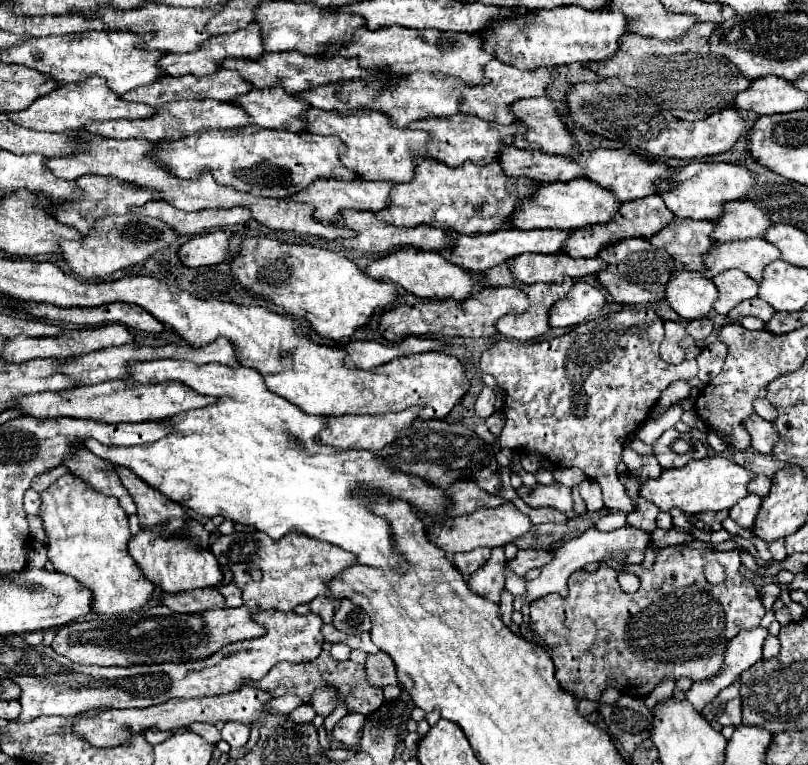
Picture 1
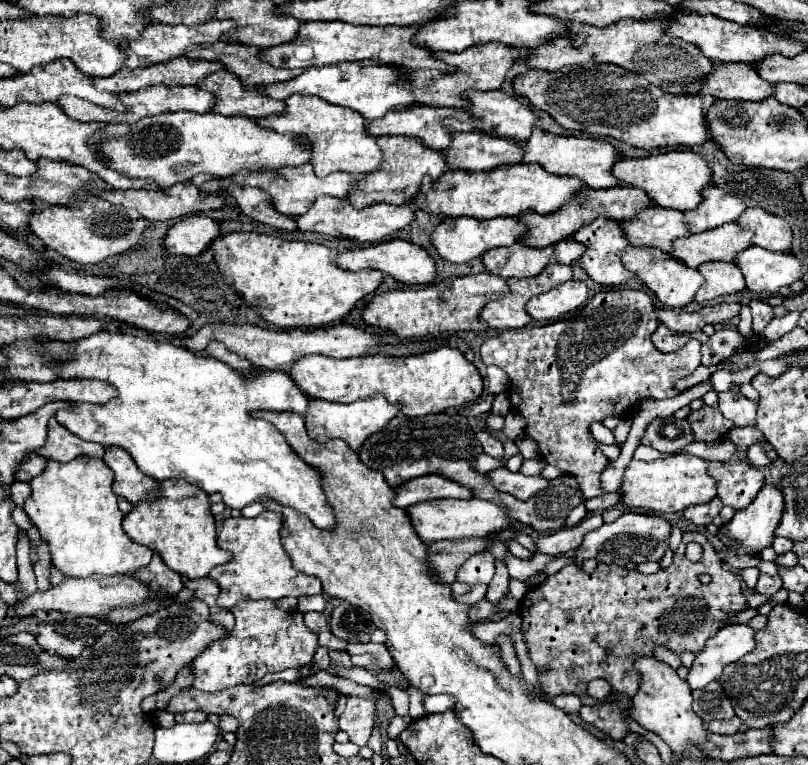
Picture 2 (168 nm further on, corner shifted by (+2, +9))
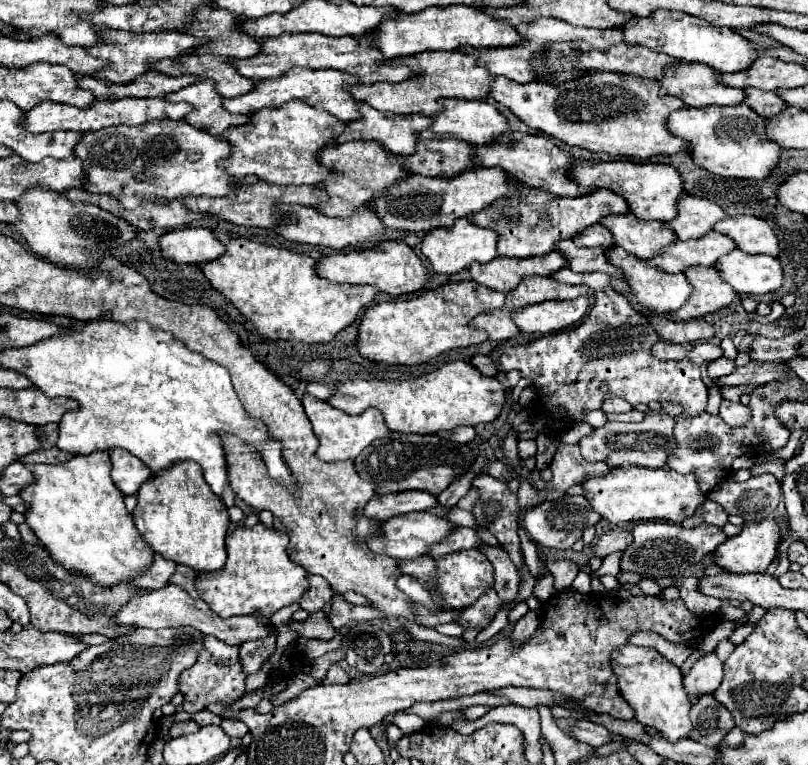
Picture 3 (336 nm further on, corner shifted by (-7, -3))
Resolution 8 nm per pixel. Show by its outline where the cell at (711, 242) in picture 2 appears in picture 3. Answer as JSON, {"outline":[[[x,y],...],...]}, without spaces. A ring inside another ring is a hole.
{"outline":[[[709,232],[709,236],[703,236],[701,240],[689,240],[689,242],[677,240],[673,246],[665,248],[659,256],[647,260],[647,264],[663,268],[669,274],[677,274],[685,272],[691,266],[715,266],[721,256],[729,254],[735,248],[737,244],[733,244],[729,236]]]}

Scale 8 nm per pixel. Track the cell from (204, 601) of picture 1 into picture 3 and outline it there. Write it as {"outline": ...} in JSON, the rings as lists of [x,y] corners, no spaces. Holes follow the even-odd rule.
{"outline":[[[155,556],[155,562],[153,562],[153,566],[149,568],[149,572],[145,572],[145,574],[141,574],[141,576],[135,578],[135,580],[137,580],[135,586],[145,588],[145,590],[147,590],[147,588],[149,588],[149,590],[163,588],[163,586],[169,584],[169,578],[171,578],[171,574],[175,572],[175,568],[177,568],[177,564],[173,564],[171,560],[165,560],[163,556]]]}

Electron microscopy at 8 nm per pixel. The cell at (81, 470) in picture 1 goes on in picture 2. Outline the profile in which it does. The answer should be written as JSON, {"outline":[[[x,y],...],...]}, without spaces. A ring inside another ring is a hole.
{"outline":[[[56,418],[48,420],[48,440],[44,446],[40,446],[36,450],[36,454],[44,456],[44,458],[52,458],[52,460],[64,460],[70,462],[76,456],[94,456],[94,458],[102,458],[104,456],[104,446],[94,444],[94,442],[86,442],[78,436],[74,436],[72,432],[68,432],[64,426],[60,426],[56,422]]]}

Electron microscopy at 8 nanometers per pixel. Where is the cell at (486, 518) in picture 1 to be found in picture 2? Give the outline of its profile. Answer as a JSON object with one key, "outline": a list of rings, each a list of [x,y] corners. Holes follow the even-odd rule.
{"outline":[[[480,498],[470,500],[426,500],[420,504],[412,504],[406,508],[408,518],[412,520],[412,528],[422,542],[436,542],[436,540],[462,540],[462,538],[486,538],[490,534],[508,528],[510,518],[504,506],[490,504]]]}

